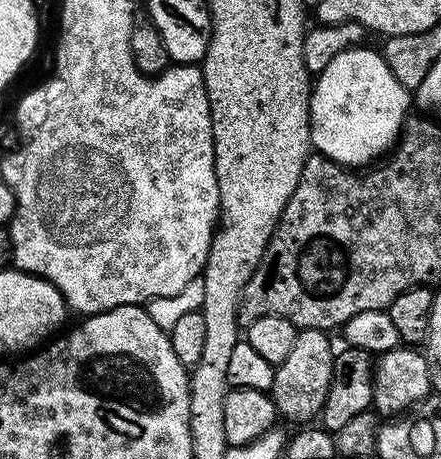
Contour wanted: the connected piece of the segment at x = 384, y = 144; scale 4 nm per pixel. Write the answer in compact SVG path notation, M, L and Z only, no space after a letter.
M369 45L347 49L339 53L339 57L334 57L312 84L309 97L309 141L312 150L344 167L364 168L374 162L372 159L376 155L384 156L396 144L410 110L409 103L411 107L411 92L395 81L395 73L387 69L387 61L380 50L372 51Z

